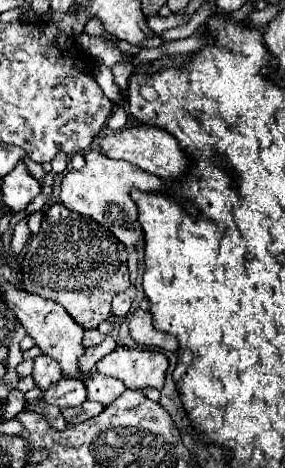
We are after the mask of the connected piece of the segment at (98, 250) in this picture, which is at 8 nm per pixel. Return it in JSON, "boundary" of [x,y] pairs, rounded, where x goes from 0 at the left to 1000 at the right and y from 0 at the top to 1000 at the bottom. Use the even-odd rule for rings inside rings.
{"boundary":[[[207,434],[179,438],[158,451],[137,498],[116,502],[102,515],[102,549],[109,553],[81,553],[81,618],[221,652],[228,665],[291,703],[340,703],[340,694],[389,669],[389,639],[460,609],[446,579],[446,528],[340,472],[249,455],[235,442]]]}

